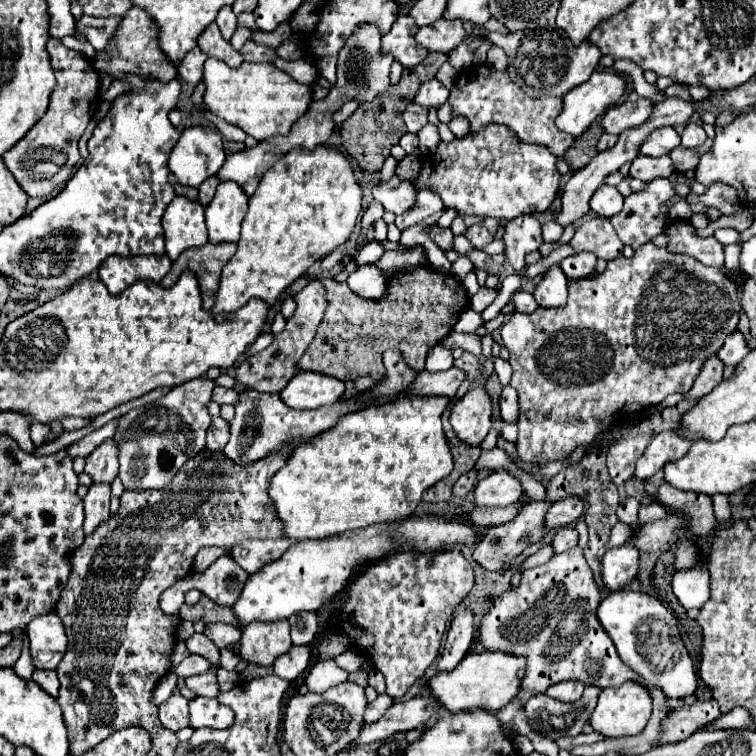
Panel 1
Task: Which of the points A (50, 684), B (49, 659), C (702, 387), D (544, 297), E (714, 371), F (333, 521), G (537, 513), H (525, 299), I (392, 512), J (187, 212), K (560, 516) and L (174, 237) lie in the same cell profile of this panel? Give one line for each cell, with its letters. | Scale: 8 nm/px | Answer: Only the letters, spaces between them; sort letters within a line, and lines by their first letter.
A
B
C E
D
F I
G
H
J L
K

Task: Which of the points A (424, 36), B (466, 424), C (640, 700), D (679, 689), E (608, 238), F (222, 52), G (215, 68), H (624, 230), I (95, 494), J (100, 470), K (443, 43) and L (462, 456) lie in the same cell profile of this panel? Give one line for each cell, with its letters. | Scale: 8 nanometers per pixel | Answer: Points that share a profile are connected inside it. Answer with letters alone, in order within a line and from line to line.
A K
B
C
D
E
F
G
H
I
J
L

